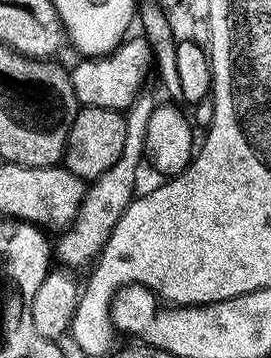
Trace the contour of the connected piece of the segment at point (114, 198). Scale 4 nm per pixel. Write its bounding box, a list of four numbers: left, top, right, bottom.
[60,93,158,267]

